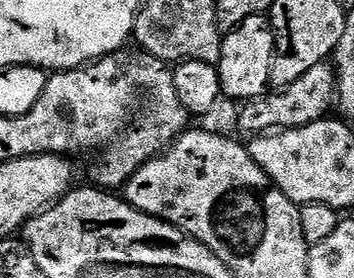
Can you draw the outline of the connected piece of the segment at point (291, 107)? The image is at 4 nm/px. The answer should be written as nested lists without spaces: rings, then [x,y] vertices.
[[[323,62],[312,66],[296,82],[287,88],[271,91],[269,94],[259,96],[256,100],[247,100],[241,105],[242,113],[238,116],[238,124],[249,134],[269,134],[284,128],[299,128],[308,126],[317,120],[327,119],[329,108],[336,102],[336,85],[338,74],[333,63]]]

